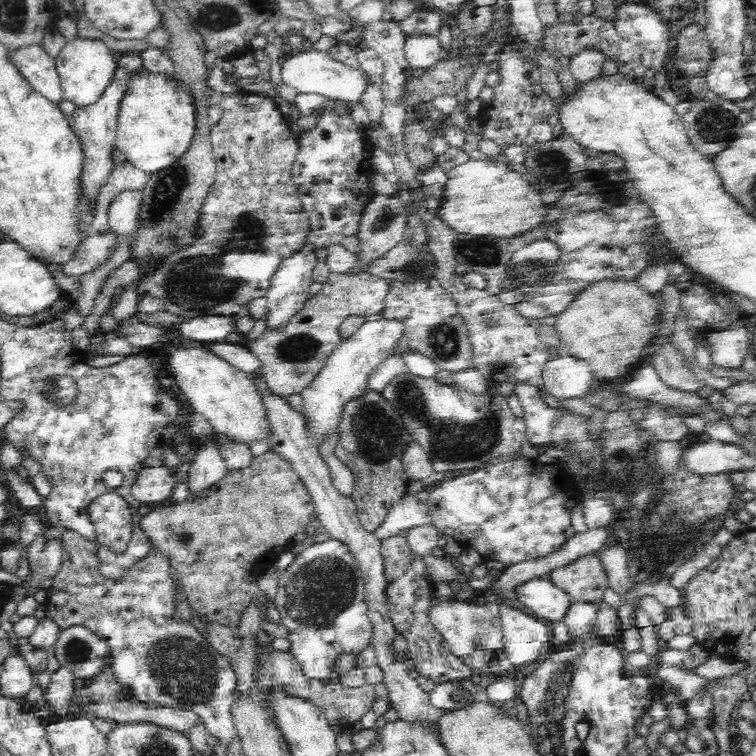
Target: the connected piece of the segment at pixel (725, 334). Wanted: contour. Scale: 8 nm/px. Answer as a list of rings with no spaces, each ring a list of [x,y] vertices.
[[[740,326],[739,328],[726,327],[719,331],[712,331],[703,343],[708,349],[712,363],[724,368],[740,368],[743,358],[750,352],[753,333],[750,328]]]

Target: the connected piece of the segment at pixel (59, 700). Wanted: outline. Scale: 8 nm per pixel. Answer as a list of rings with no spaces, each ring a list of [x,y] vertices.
[[[62,667],[50,674],[50,683],[42,695],[43,704],[46,704],[52,714],[67,716],[71,710],[71,694],[74,692],[75,676],[69,668]]]

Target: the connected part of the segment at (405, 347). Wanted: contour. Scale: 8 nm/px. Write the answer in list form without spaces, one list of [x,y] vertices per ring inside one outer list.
[[[438,279],[430,282],[414,282],[414,284],[393,281],[389,285],[384,304],[382,318],[399,321],[403,326],[402,336],[392,354],[402,357],[410,350],[414,350],[433,360],[439,369],[446,370],[448,373],[475,368],[472,359],[473,346],[469,337],[471,332],[460,317],[456,301],[449,291],[442,287]]]

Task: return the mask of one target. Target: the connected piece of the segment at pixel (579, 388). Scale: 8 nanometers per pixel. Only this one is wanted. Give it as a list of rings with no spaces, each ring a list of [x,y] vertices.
[[[567,354],[564,358],[547,360],[543,387],[558,400],[574,400],[590,394],[597,384],[587,362]]]

